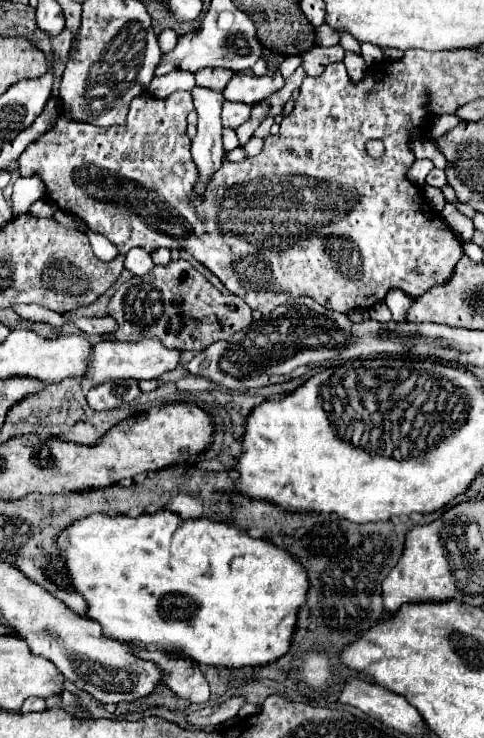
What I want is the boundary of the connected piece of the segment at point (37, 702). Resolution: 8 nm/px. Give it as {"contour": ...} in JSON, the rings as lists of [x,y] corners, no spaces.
{"contour":[[[28,698],[22,708],[20,708],[20,714],[26,714],[26,712],[38,712],[38,710],[46,710],[46,702],[42,698]]]}

